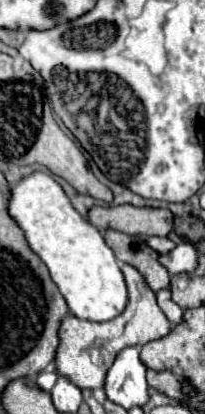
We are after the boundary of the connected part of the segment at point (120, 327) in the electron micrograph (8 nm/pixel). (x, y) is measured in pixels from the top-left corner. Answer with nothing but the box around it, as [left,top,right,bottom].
[54,265,172,389]

